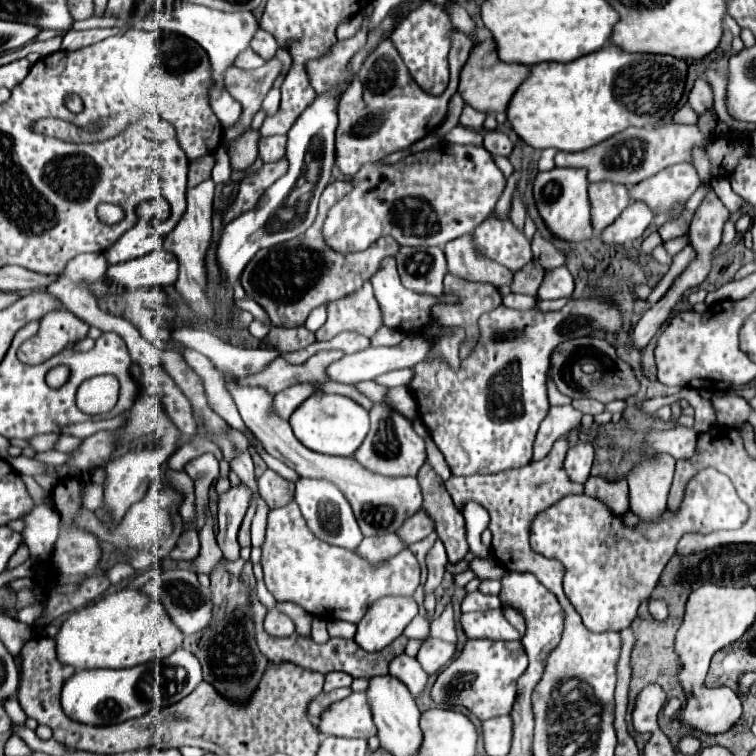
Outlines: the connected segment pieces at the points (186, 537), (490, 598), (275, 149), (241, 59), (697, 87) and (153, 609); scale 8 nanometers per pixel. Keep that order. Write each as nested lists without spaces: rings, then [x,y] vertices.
[[[186,531],[180,535],[176,547],[172,549],[170,557],[174,561],[190,561],[198,555],[200,551],[200,543],[198,543],[198,533],[196,531]]]
[[[480,591],[476,593],[468,593],[462,601],[462,613],[470,613],[470,611],[486,611],[486,609],[498,609],[502,603],[496,595],[484,595]]]
[[[262,137],[258,143],[258,151],[260,151],[260,159],[264,163],[270,161],[280,161],[284,157],[284,149],[286,147],[286,137]]]
[[[244,51],[244,55],[238,55],[238,59],[236,59],[236,67],[238,67],[238,69],[244,69],[244,71],[262,67],[264,63],[266,63],[266,61],[264,61],[260,55],[256,55],[254,51]]]
[[[698,77],[694,81],[694,89],[688,95],[688,103],[698,115],[704,115],[714,109],[714,93],[712,93],[712,87],[706,79]]]
[[[120,589],[112,595],[104,595],[102,599],[74,611],[58,629],[54,641],[56,641],[56,655],[62,665],[70,665],[74,669],[128,669],[142,665],[152,659],[164,659],[172,655],[182,645],[182,633],[170,623],[170,617],[166,615],[162,603],[154,603],[152,599],[146,599],[140,591],[132,589]]]

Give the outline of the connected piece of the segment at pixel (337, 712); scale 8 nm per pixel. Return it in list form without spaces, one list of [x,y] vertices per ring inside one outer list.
[[[352,693],[340,703],[334,703],[334,707],[330,707],[330,711],[326,711],[322,721],[318,723],[318,729],[324,735],[336,737],[370,739],[372,735],[376,735],[366,693]]]

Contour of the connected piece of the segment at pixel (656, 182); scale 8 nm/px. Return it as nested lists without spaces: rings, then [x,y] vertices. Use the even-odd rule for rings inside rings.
[[[668,167],[658,175],[634,185],[630,189],[632,199],[642,199],[654,211],[654,215],[682,217],[688,199],[700,185],[700,177],[694,167]]]

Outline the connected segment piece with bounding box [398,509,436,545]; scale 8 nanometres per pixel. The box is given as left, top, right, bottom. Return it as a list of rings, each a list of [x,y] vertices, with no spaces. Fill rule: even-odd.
[[[422,509],[422,511],[414,513],[410,519],[406,519],[406,523],[398,529],[398,535],[402,539],[406,539],[406,543],[410,545],[410,543],[416,543],[416,541],[422,541],[424,537],[428,537],[434,529],[436,529],[436,523]]]

